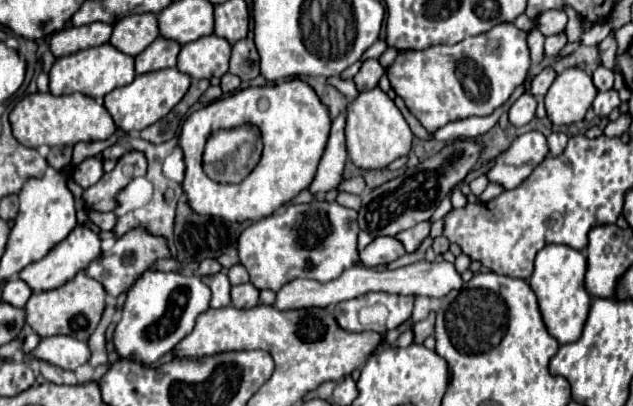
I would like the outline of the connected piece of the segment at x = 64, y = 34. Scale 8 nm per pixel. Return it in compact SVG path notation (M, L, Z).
M89 23L81 27L65 27L51 37L51 51L55 57L71 55L89 47L103 45L111 39L113 27L109 23Z

